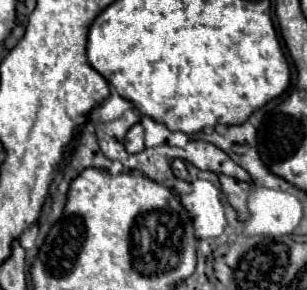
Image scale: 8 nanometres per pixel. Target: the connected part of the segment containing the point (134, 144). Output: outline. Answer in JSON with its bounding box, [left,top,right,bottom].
[125,123,145,153]

